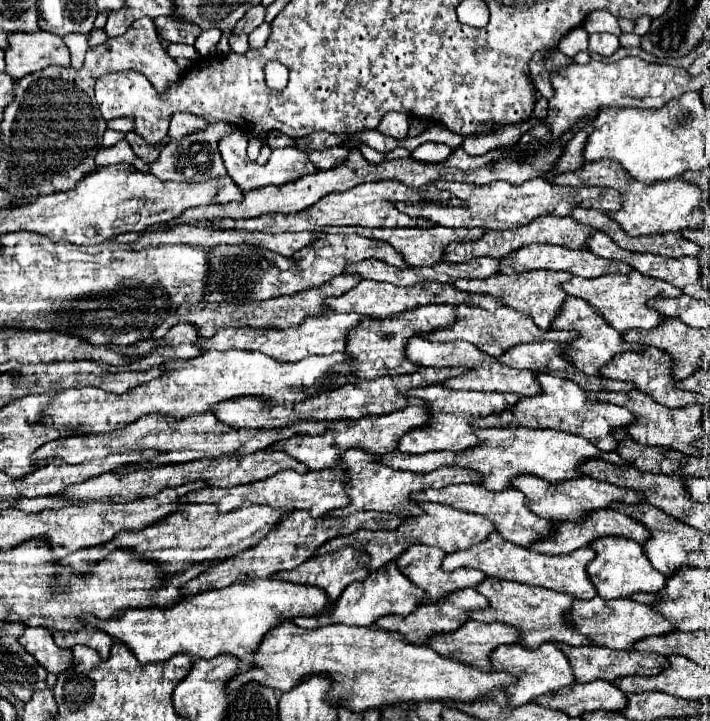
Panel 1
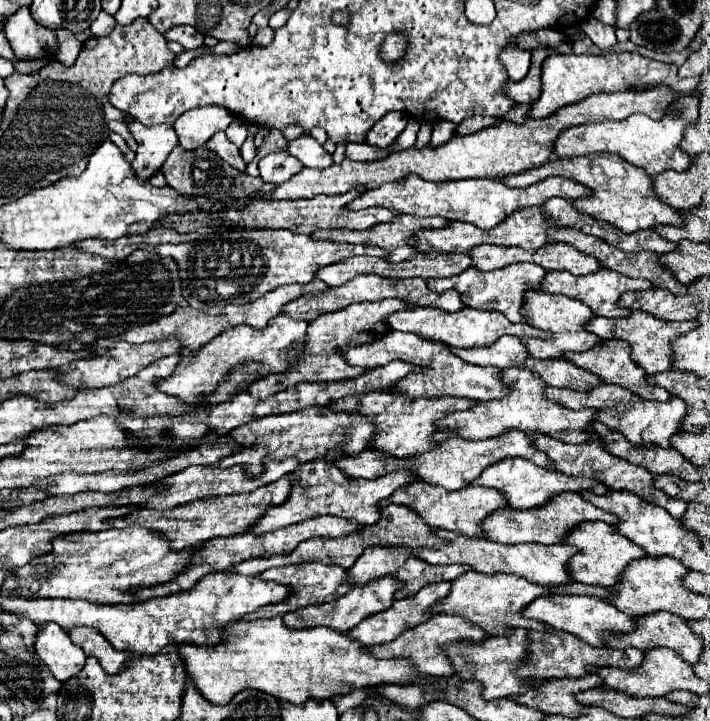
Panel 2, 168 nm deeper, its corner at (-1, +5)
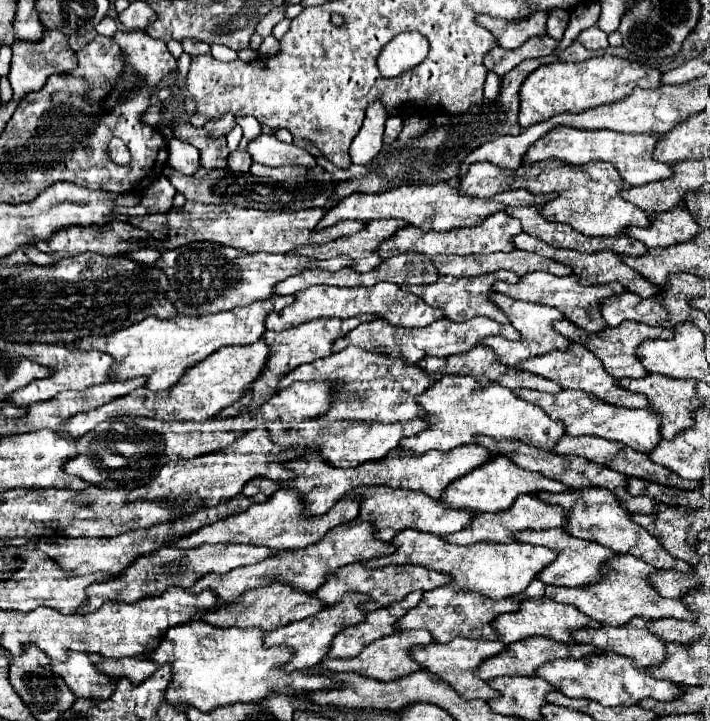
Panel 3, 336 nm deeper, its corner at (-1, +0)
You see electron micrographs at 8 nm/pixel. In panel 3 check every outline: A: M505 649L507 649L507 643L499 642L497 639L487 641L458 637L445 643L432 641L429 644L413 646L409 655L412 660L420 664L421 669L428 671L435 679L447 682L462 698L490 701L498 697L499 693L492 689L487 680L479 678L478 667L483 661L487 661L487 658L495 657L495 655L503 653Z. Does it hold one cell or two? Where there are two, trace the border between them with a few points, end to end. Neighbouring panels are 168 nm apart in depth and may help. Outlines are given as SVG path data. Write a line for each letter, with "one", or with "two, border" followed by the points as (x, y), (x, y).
A: one

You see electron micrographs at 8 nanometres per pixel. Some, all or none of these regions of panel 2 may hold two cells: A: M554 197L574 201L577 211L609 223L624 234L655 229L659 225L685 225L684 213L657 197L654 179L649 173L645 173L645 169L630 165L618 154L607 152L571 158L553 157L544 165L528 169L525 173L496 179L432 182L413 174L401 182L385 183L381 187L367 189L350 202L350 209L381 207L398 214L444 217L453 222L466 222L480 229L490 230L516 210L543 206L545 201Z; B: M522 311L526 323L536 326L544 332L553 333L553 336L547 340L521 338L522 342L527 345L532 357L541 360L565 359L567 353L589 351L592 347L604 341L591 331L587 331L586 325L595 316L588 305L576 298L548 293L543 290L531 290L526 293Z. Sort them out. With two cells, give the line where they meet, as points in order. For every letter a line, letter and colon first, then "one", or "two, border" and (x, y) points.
A: two, border (498, 180), (510, 187), (523, 187), (551, 175), (571, 178), (593, 192), (574, 201)
B: one

